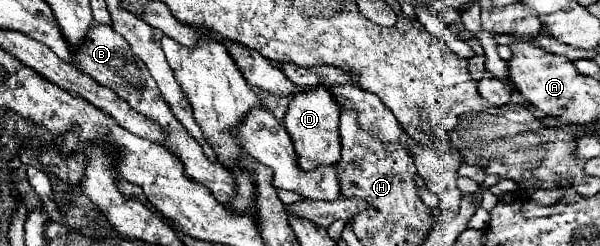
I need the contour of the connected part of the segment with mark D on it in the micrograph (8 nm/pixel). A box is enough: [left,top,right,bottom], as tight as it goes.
[284,86,340,170]

